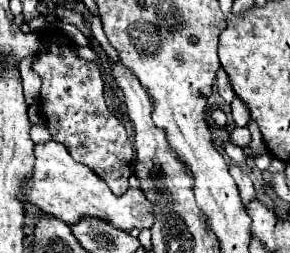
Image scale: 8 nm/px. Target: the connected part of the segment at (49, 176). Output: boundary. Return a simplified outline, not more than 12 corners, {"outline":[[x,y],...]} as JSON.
{"outline":[[55,141],[35,145],[23,199],[67,225],[153,227],[139,187],[115,197]]}

